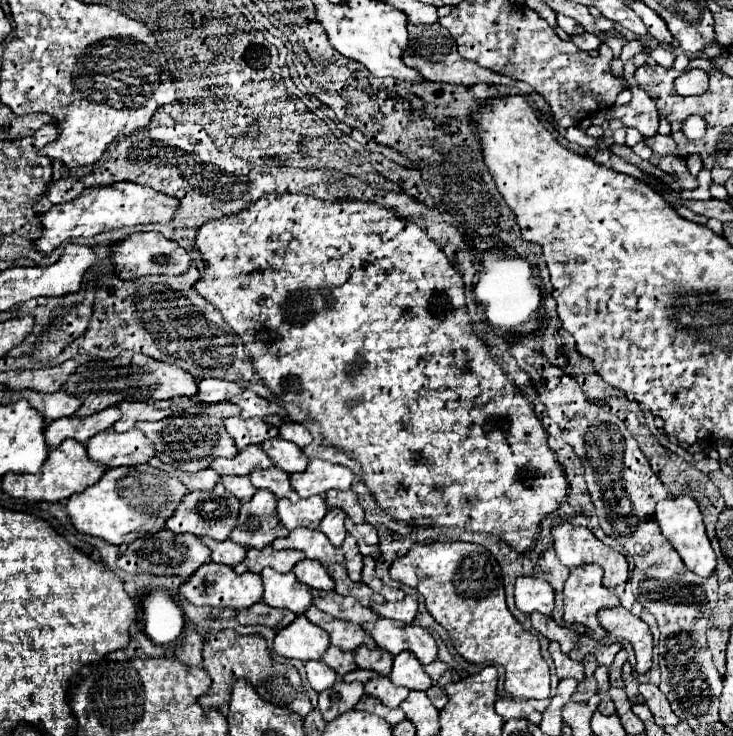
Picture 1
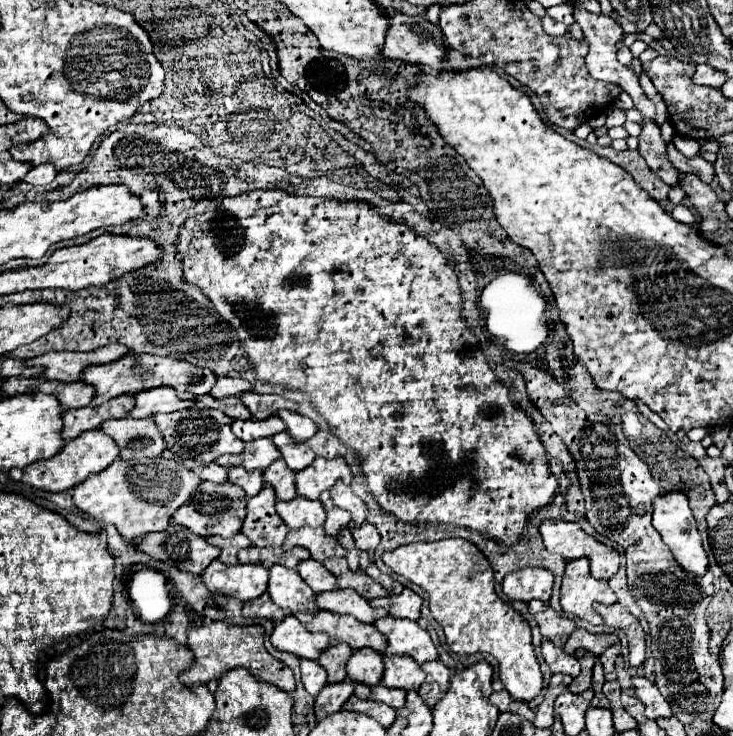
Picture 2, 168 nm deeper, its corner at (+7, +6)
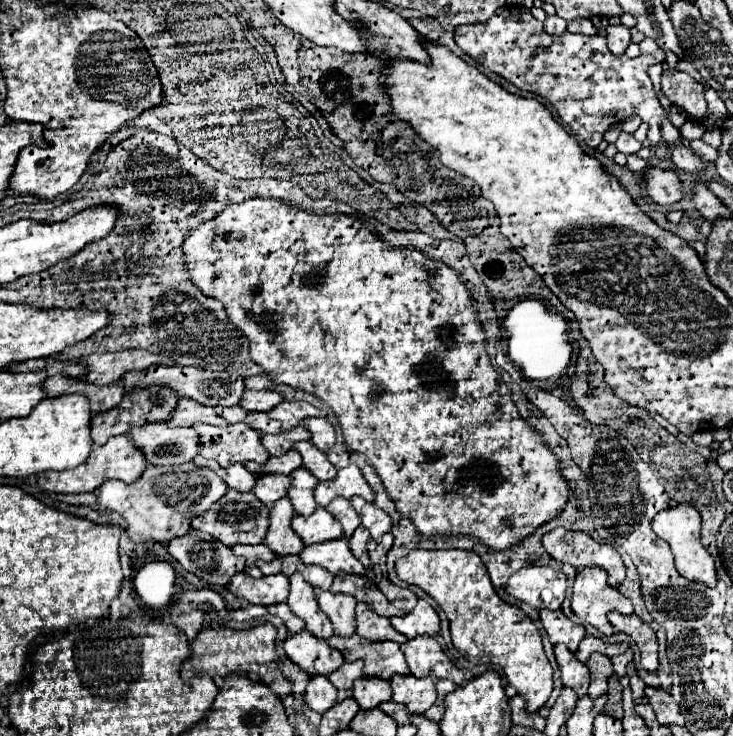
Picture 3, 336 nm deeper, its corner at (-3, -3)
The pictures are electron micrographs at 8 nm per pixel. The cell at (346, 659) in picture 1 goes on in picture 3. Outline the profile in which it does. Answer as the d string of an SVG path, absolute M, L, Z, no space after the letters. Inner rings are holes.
M353 661L353 663L343 663L337 671L329 675L329 681L337 687L339 691L339 701L347 699L353 695L353 681L363 677L363 661Z

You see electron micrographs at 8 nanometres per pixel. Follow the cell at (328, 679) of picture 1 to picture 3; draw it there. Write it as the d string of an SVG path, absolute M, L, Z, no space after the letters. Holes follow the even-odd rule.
M315 675L305 689L305 701L313 711L327 711L337 703L337 689L325 675Z

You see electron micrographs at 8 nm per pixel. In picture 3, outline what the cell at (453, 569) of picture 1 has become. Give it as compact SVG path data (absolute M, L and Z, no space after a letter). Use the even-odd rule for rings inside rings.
M413 549L395 563L395 571L401 581L421 587L439 603L449 619L453 645L467 661L501 665L509 685L525 699L527 713L535 713L547 703L553 691L553 673L541 645L541 633L519 607L507 605L495 593L487 569L475 551Z

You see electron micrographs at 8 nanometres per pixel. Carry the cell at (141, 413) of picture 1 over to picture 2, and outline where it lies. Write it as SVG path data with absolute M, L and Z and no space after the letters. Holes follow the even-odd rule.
M159 386L153 390L145 390L137 394L135 398L137 398L137 404L129 412L131 418L147 418L157 412L177 412L177 410L185 410L193 406L191 400L179 398L171 386Z

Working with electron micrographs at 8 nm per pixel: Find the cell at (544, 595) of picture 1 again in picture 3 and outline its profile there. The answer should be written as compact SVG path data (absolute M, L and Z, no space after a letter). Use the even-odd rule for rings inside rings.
M523 567L507 581L507 593L533 609L561 609L567 577L551 567Z

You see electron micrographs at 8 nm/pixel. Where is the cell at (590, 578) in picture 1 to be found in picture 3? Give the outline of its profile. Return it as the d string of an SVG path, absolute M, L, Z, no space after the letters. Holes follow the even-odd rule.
M599 567L581 569L573 585L571 609L585 623L593 625L605 637L609 637L613 635L613 627L607 621L607 613L619 611L623 615L631 615L633 607L631 607L631 601L623 593L607 585L605 577L607 573Z

